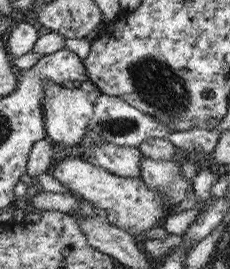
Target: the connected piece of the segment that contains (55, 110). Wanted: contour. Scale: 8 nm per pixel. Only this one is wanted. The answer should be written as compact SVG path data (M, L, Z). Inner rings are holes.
M91 80L81 82L80 87L60 85L56 81L47 81L47 98L45 101L45 114L48 129L48 138L57 143L59 147L78 147L86 133L88 133L89 123L95 116L95 107L102 90L92 83Z

